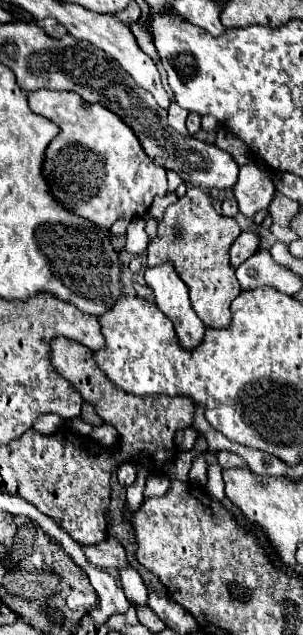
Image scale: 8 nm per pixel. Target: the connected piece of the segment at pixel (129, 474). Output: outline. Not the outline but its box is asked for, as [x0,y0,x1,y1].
[118,463,138,487]

